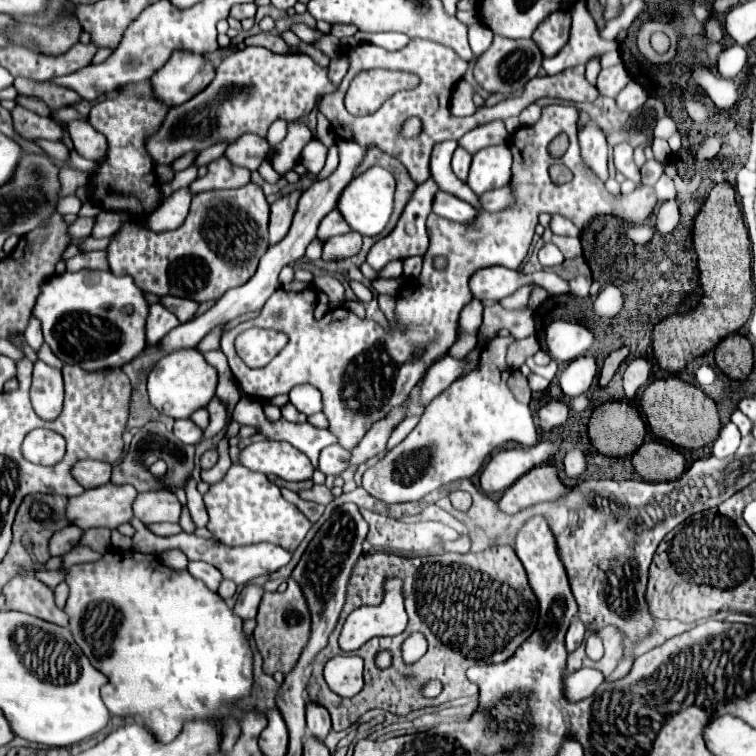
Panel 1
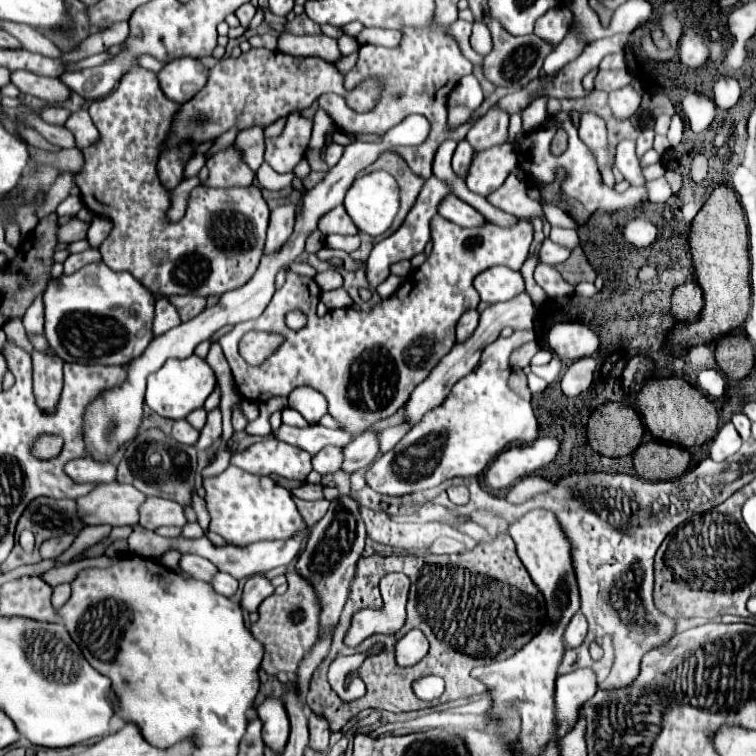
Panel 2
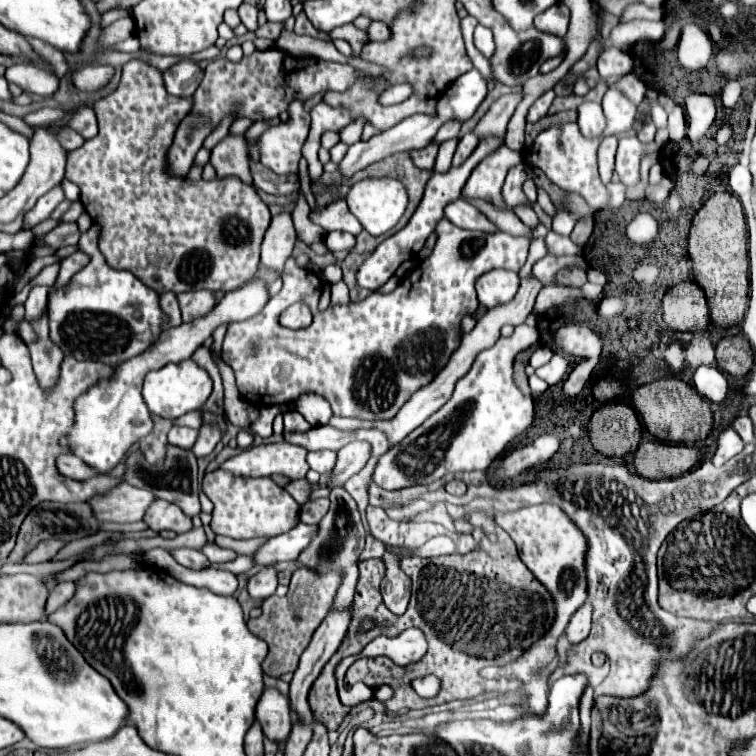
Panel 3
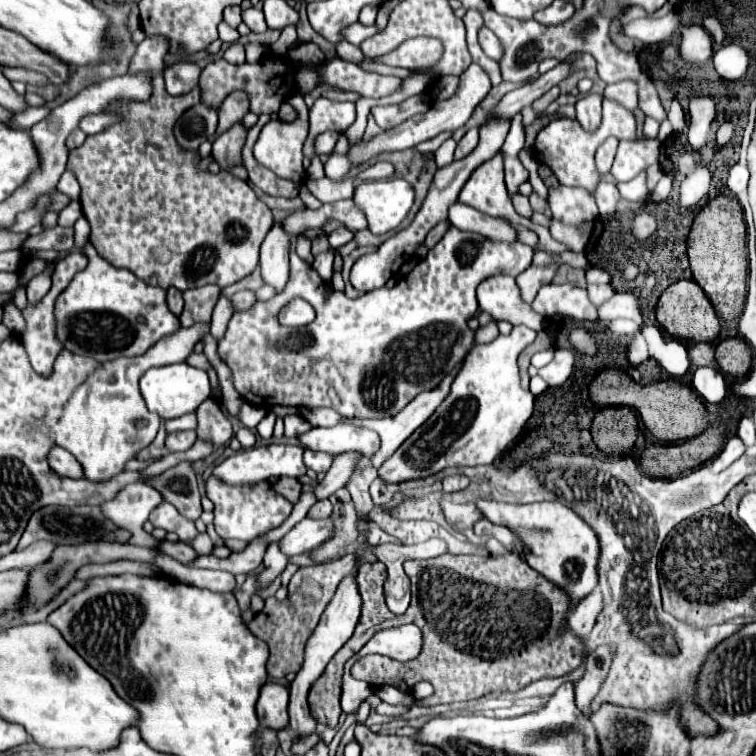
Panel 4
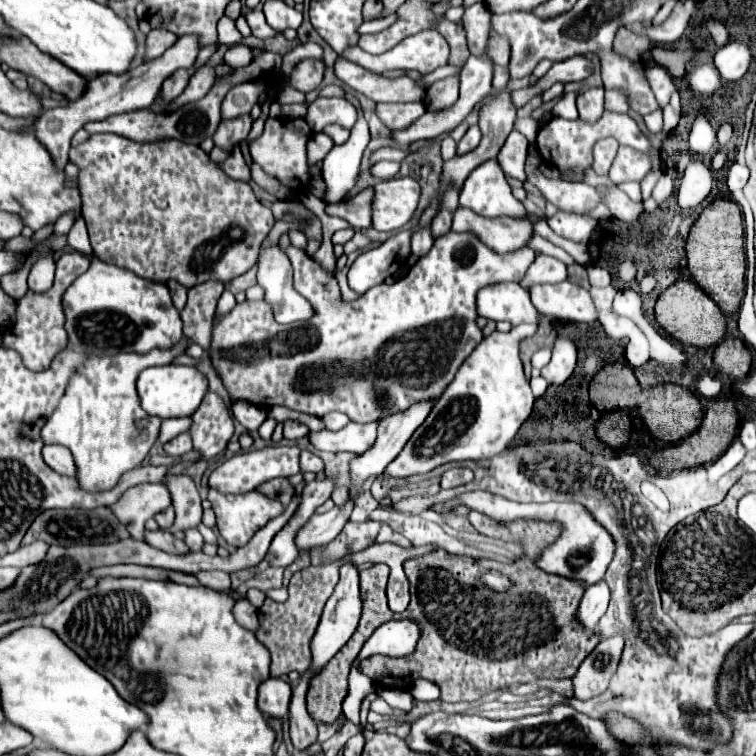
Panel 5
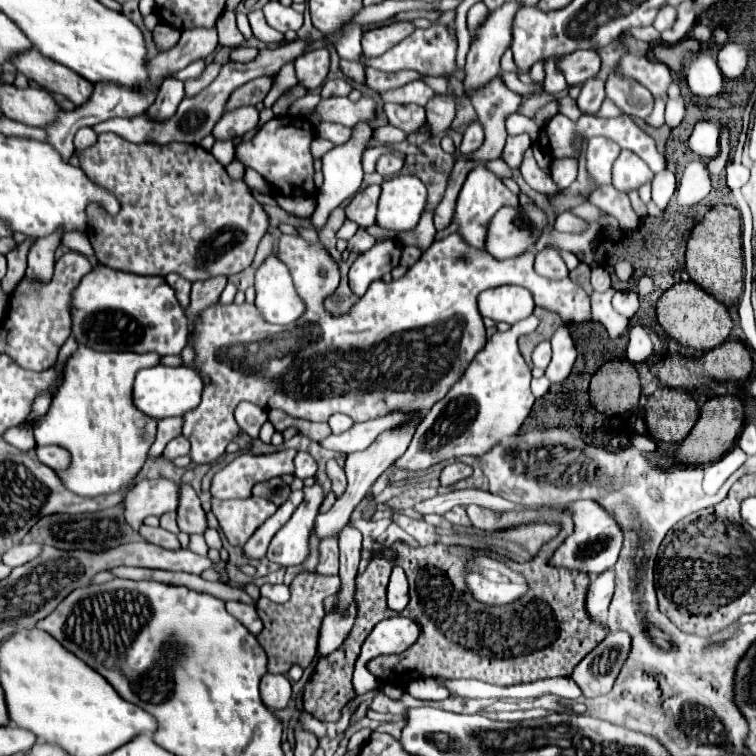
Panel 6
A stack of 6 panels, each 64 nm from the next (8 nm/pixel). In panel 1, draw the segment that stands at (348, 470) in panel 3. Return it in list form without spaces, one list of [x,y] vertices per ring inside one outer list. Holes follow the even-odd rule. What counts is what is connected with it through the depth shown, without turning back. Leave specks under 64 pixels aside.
[[[404,404],[394,408],[384,420],[376,422],[366,436],[360,440],[360,444],[356,448],[350,450],[350,466],[360,466],[362,462],[366,462],[372,456],[378,456],[380,452],[386,450],[386,440],[392,432],[392,428],[404,418]]]

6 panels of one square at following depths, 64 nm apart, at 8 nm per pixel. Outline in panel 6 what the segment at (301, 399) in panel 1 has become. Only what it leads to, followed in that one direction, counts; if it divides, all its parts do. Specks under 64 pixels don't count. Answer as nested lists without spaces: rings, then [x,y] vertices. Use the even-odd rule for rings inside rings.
[[[332,414],[328,424],[330,424],[334,434],[342,434],[342,432],[346,432],[354,424],[354,420],[350,416],[346,416],[346,414]]]

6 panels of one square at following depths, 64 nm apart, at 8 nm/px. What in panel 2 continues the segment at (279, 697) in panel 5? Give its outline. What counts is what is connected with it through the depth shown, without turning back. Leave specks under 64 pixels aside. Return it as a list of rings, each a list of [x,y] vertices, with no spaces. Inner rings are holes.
[[[266,698],[256,708],[256,714],[264,724],[262,728],[264,744],[280,754],[288,742],[288,732],[290,732],[290,720],[282,698]]]

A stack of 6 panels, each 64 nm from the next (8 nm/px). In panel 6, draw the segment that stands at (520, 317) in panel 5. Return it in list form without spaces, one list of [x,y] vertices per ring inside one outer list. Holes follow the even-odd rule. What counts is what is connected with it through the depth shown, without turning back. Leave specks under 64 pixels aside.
[[[498,286],[484,290],[478,296],[480,314],[484,318],[492,318],[494,322],[516,324],[518,320],[530,316],[534,306],[532,294],[522,286]]]

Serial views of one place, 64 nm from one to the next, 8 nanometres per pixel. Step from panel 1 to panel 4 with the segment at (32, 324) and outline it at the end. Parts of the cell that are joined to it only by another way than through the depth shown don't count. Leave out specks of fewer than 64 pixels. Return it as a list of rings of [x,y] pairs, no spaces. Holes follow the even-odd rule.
[[[50,262],[40,274],[32,276],[28,286],[26,286],[26,292],[28,292],[28,302],[38,302],[52,286],[52,272],[54,272],[54,264]]]

